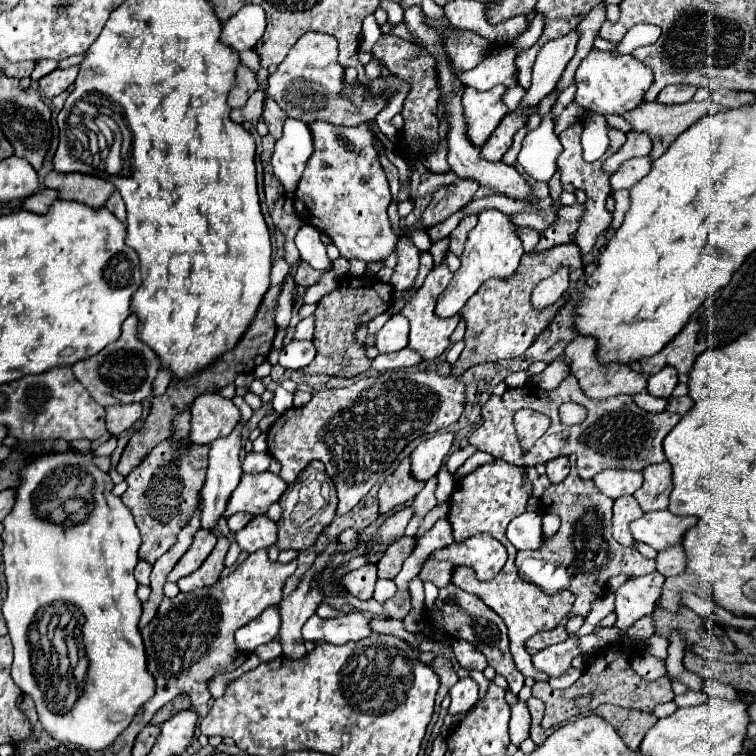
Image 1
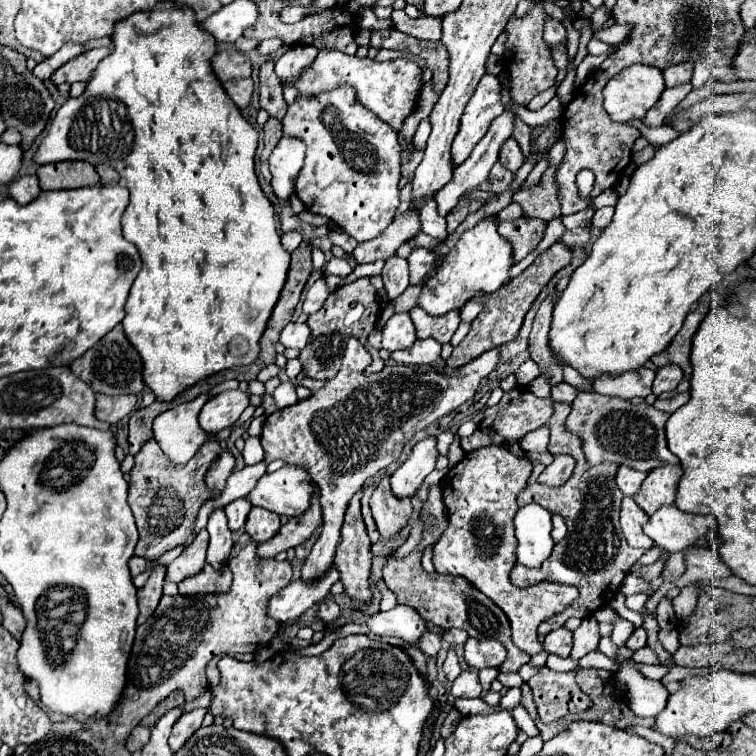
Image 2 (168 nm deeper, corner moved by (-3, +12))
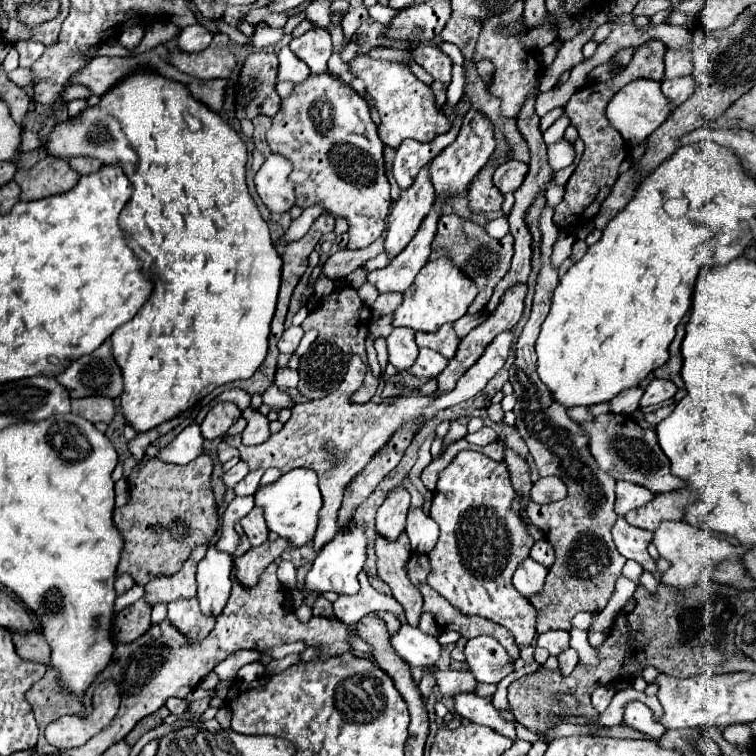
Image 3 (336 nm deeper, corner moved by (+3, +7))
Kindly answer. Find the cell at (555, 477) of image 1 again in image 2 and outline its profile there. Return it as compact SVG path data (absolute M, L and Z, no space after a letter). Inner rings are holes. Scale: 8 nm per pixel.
M556 456L554 462L550 466L546 466L546 470L538 476L540 484L546 486L562 486L574 470L574 460L570 456Z

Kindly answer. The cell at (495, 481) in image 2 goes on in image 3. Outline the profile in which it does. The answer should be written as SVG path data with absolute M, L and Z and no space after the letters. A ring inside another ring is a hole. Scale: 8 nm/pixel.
M460 451L456 459L440 473L430 517L440 525L440 539L436 547L428 553L430 575L428 585L446 597L454 607L466 615L480 615L494 623L504 625L516 639L518 647L526 647L536 637L536 617L538 611L534 605L524 599L512 585L512 575L516 565L530 555L534 539L526 533L524 523L512 511L514 487L510 481L510 471L504 461L494 461L478 451Z

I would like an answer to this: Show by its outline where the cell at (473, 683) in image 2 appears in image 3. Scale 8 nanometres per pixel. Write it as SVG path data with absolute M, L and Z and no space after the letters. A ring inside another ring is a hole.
M460 693L458 697L454 697L454 707L458 715L480 725L490 725L498 733L510 737L513 741L516 740L514 725L510 721L504 721L484 697L478 697L476 693Z

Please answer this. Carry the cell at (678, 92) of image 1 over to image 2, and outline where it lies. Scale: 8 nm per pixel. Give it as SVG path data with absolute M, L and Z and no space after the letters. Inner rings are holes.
M680 62L674 66L668 66L664 70L664 82L666 86L676 86L676 84L686 84L692 78L694 62Z

